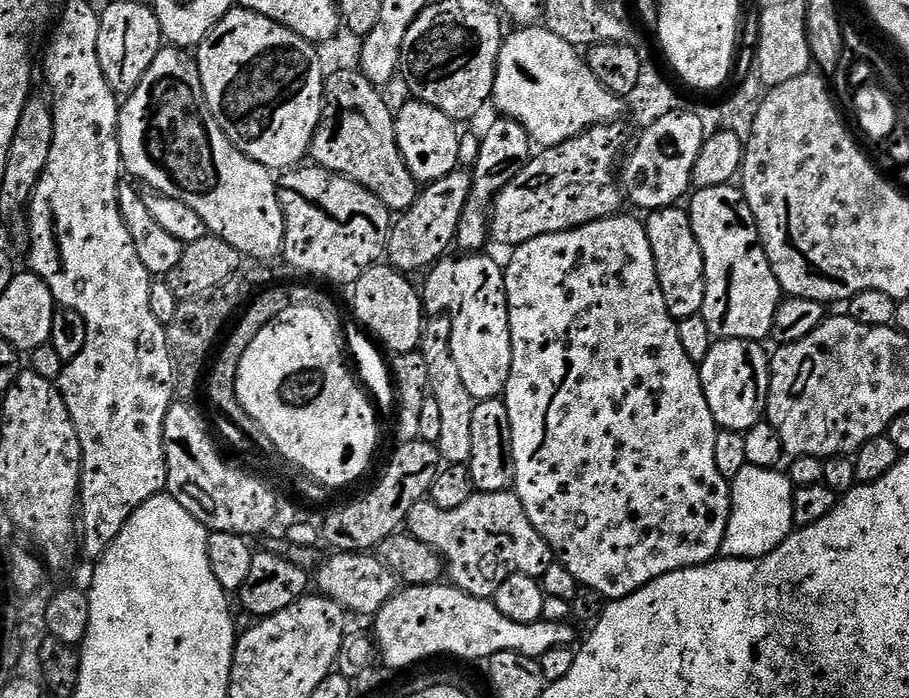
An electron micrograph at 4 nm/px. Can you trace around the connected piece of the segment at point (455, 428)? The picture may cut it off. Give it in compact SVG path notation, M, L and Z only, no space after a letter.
M433 315L424 325L424 333L418 350L424 356L430 396L431 399L436 399L436 412L440 415L440 440L438 439L440 459L445 465L467 465L472 449L470 426L477 401L473 400L471 394L466 390L466 385L458 374L458 365L454 363L454 354L450 350L451 329L452 322L447 315Z

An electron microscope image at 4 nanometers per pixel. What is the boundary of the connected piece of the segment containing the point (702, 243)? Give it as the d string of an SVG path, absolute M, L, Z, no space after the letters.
M732 184L697 188L687 201L686 211L692 220L694 238L698 238L698 246L704 255L706 294L702 317L704 316L709 330L713 332L713 337L722 340L767 341L772 334L772 326L782 301L782 293L778 278L764 253L764 246L760 242L760 232L756 228L756 219L746 202L743 191Z

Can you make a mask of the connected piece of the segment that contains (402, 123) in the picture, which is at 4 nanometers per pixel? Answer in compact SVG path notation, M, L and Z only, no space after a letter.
M415 98L409 99L409 104L404 104L395 113L396 137L398 138L398 150L410 170L410 174L418 182L431 182L446 178L446 174L457 171L460 160L460 136L456 133L457 121L449 118L442 110L434 106L424 104Z

